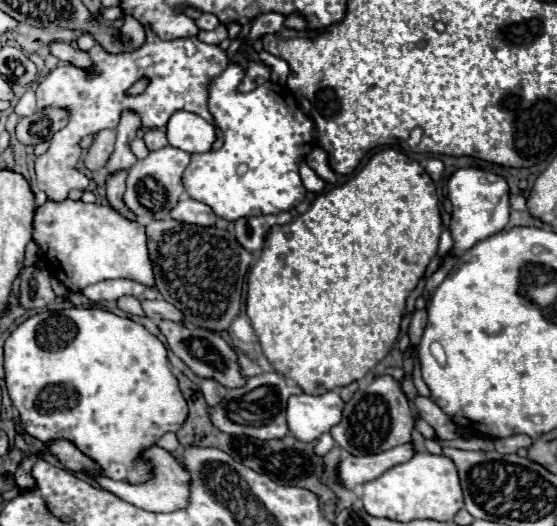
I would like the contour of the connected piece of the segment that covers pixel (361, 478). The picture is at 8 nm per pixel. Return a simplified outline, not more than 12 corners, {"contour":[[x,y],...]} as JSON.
{"contour":[[413,442],[379,454],[347,456],[339,464],[347,488],[375,480],[411,460]]}

